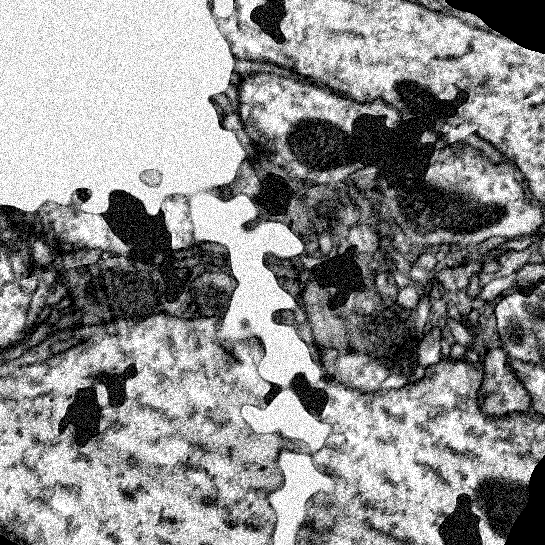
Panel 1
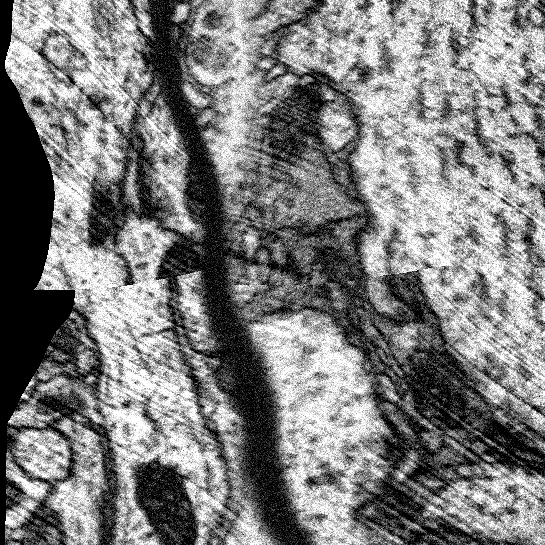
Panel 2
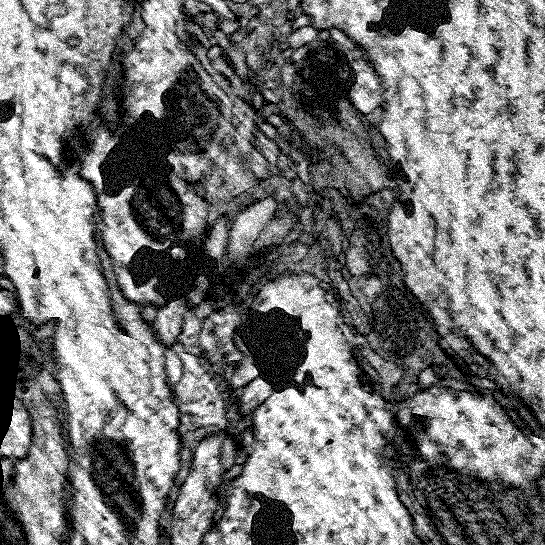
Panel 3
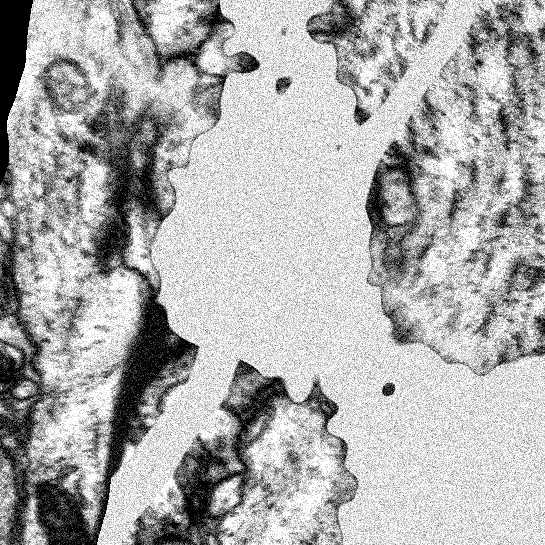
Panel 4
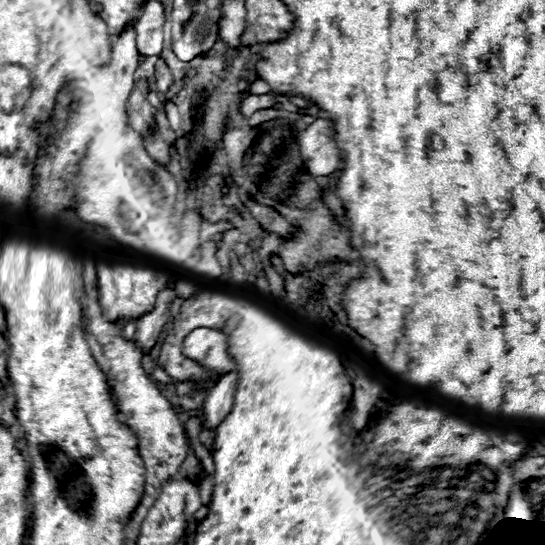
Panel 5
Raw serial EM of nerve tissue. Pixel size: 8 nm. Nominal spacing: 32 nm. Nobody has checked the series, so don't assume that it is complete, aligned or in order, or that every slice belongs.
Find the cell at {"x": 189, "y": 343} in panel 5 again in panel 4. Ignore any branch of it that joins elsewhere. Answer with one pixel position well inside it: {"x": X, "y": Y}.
{"x": 218, "y": 432}

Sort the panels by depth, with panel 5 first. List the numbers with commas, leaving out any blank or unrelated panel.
5, 4, 3, 2, 1

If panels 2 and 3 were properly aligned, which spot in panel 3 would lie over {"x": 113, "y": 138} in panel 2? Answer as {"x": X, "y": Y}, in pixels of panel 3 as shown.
{"x": 93, "y": 69}

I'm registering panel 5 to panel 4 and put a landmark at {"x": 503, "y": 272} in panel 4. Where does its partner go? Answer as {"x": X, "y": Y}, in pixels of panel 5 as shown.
{"x": 456, "y": 225}

